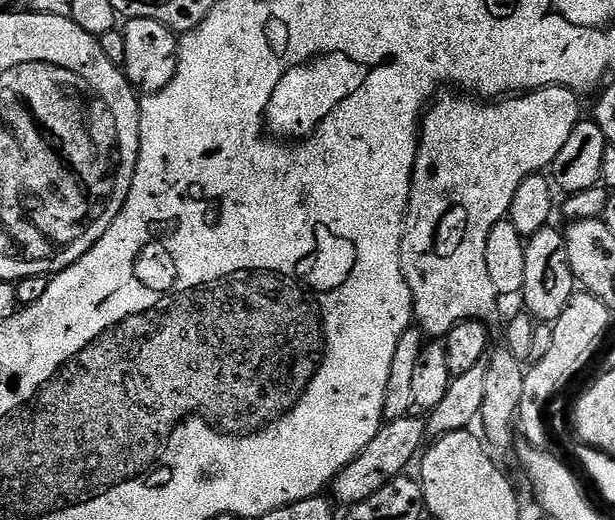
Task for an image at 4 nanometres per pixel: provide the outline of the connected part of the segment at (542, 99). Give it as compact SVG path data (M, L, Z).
M561 85L490 103L467 95L455 96L459 97L440 96L422 118L419 150L411 176L411 198L401 239L401 271L415 301L413 317L418 328L431 339L446 338L454 325L466 321L486 322L487 317L494 315L495 304L500 304L501 298L493 287L493 279L489 279L489 267L485 263L489 231L507 217L517 187L521 187L527 177L543 173L551 166L581 120L580 98L575 90Z

